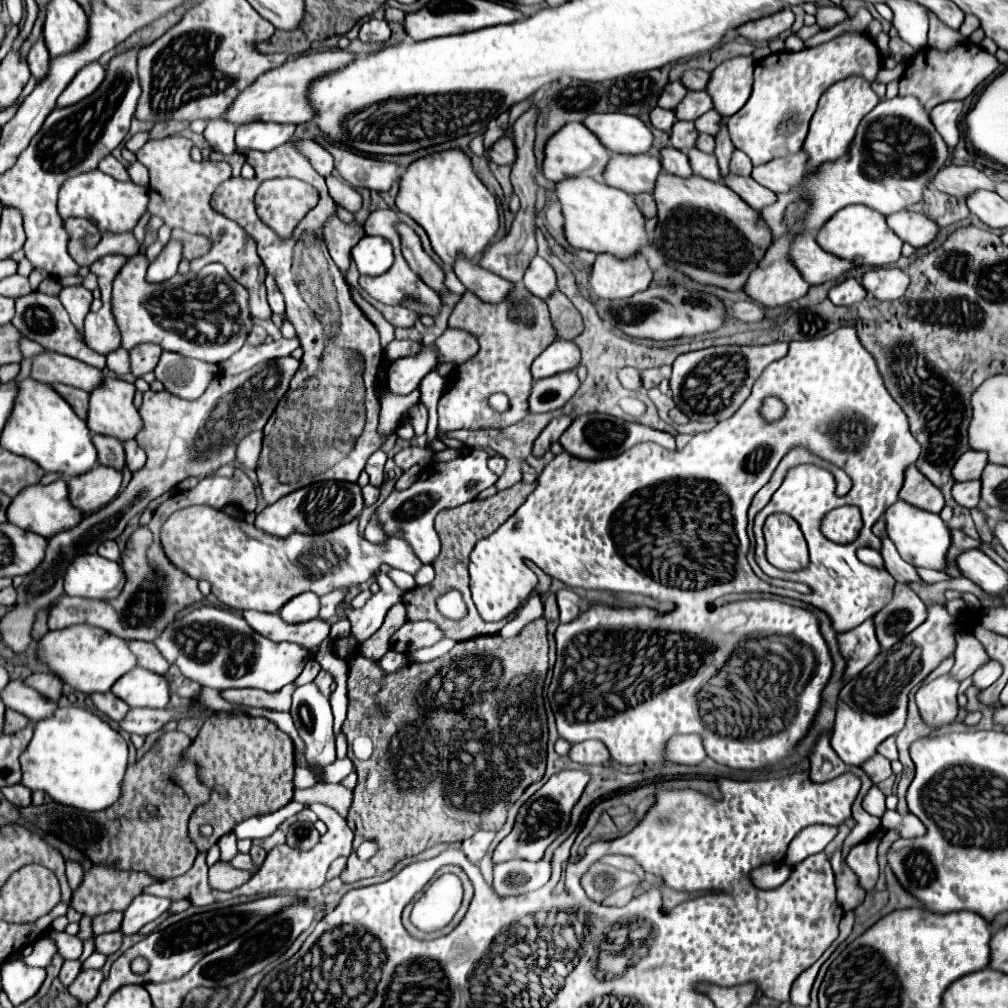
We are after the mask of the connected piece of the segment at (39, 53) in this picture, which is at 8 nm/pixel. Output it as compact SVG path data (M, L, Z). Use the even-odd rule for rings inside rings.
M44 39L36 41L34 47L30 49L30 55L28 55L28 67L30 67L30 73L36 79L36 83L40 79L44 79L44 75L48 75L48 59L50 59L50 55L44 45Z

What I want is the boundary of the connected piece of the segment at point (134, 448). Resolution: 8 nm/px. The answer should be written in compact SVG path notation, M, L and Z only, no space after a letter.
M134 439L128 441L128 443L124 443L124 449L126 449L126 467L132 473L138 471L146 463L146 453L138 447L138 443Z

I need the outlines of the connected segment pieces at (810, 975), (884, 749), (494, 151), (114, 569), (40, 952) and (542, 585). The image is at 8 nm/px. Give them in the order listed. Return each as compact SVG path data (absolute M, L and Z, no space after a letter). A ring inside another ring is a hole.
M836 945L830 947L820 961L816 961L812 967L808 967L806 971L802 971L802 973L798 975L798 979L794 981L792 991L790 991L790 1003L792 1003L792 1005L804 1005L804 1007L810 1005L810 989L812 989L812 983L814 983L814 979L816 979L816 975L818 975L820 965L828 959L828 955L830 955L834 949L836 949Z
M892 735L892 737L888 737L884 743L880 743L880 747L878 747L878 753L882 753L884 757L888 757L890 761L894 761L894 759L898 759L898 749L896 749L896 737Z
M500 137L498 141L492 143L492 147L486 153L488 153L490 161L494 161L498 165L512 165L512 161L516 159L514 143L510 137Z
M78 555L64 575L64 591L72 597L114 599L124 587L124 571L118 563L92 555Z
M40 939L40 941L36 941L36 947L34 947L34 953L30 955L30 957L24 957L24 955L14 955L12 959L20 959L20 961L24 961L26 965L32 965L32 967L46 967L50 961L52 961L52 957L56 955L56 945L54 945L54 941L52 939Z
M526 561L526 565L528 565L528 567L532 567L532 571L538 575L538 587L536 587L536 595L548 593L548 589L550 589L550 583L552 583L552 577L550 577L550 575L546 575L544 571L540 571L540 567L536 569L532 561Z

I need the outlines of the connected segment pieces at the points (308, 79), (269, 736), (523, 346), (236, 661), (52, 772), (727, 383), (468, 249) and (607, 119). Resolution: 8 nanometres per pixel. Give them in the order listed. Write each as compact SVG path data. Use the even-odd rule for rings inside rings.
M334 49L322 53L304 53L292 61L286 61L282 67L258 77L258 81L252 83L248 91L242 91L228 109L226 119L232 121L234 125L250 121L274 121L274 123L296 123L296 125L306 123L316 115L316 111L312 111L312 105L308 103L308 85L312 83L312 79L320 79L320 75L328 71L338 71L340 67L352 63L352 59L356 59L354 53Z
M211 717L200 727L200 733L182 757L198 765L200 783L210 787L210 801L196 807L190 817L190 839L200 851L208 851L244 819L274 813L292 801L292 777L296 769L294 745L292 739L266 717ZM216 787L224 787L228 795L222 797ZM204 823L214 827L210 837L200 835Z
M522 283L514 285L498 305L484 303L468 291L454 307L448 327L464 329L476 335L480 351L474 359L458 365L452 379L448 379L448 391L444 391L437 405L441 433L459 429L504 429L524 419L524 415L528 415L528 397L534 381L530 375L530 365L552 341L556 341L548 305L540 297L532 295ZM492 393L504 393L510 399L510 409L504 413L494 411L488 403Z
M212 605L196 607L182 619L174 619L160 635L154 639L168 663L178 661L178 669L188 679L210 687L210 689L230 689L230 687L254 687L268 693L280 691L284 685L292 683L310 655L298 643L276 643L260 633L252 631L242 615L232 611L216 609Z
M58 707L52 717L42 719L34 727L34 737L20 757L22 765L22 781L30 791L44 791L54 801L72 805L84 811L102 811L118 801L120 783L126 773L128 761L128 745L118 731L114 731L108 723L104 723L98 715L80 707Z
M770 343L754 347L708 347L700 351L682 353L674 361L670 391L676 405L696 421L718 423L728 419L750 395L754 381L772 363L786 355L788 343Z
M448 149L412 161L400 175L398 185L396 209L412 217L428 233L432 249L444 265L454 265L458 253L474 259L500 227L496 199L474 175L470 157L462 149Z
M596 113L588 115L582 125L592 131L612 153L638 155L648 153L648 149L652 147L650 129L634 115Z

